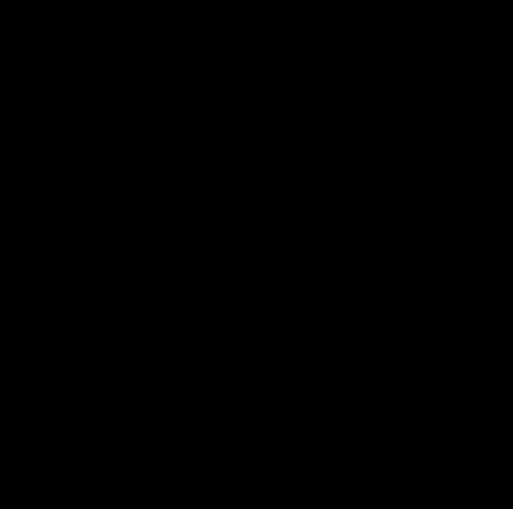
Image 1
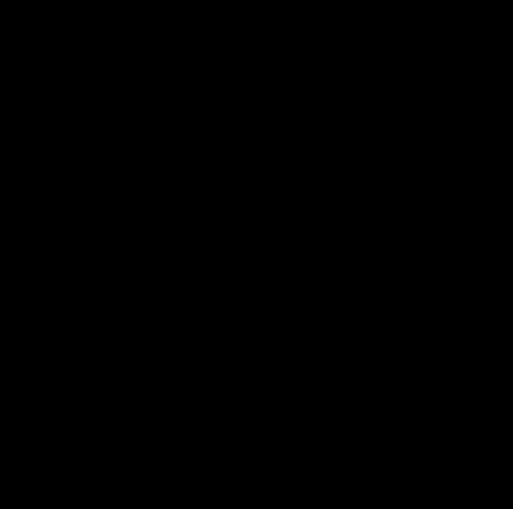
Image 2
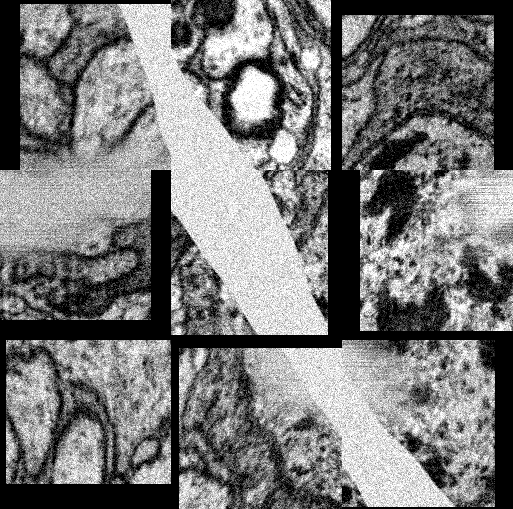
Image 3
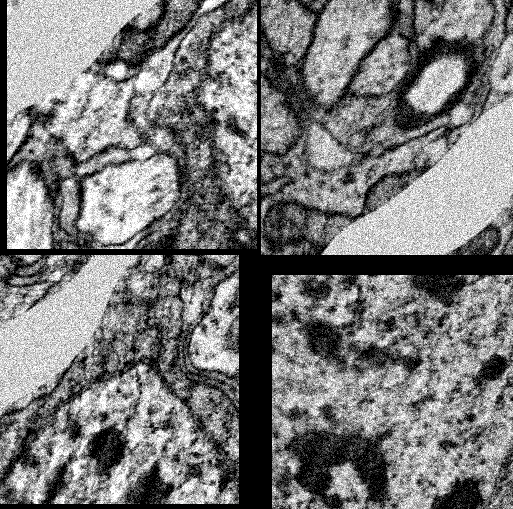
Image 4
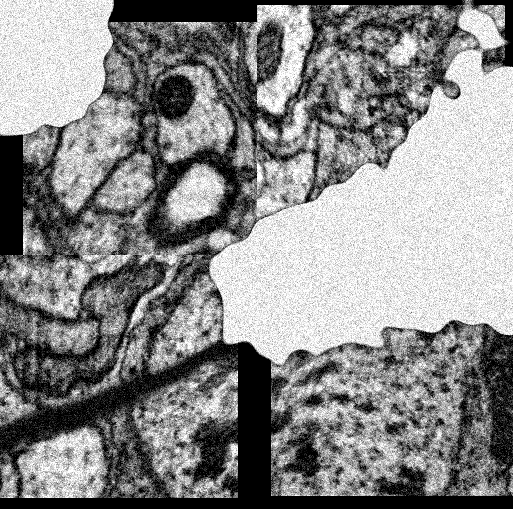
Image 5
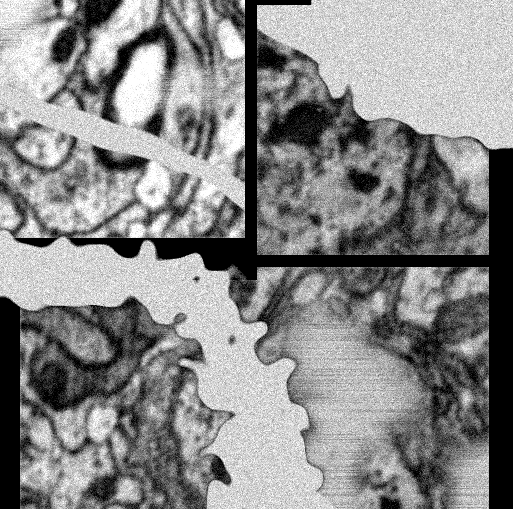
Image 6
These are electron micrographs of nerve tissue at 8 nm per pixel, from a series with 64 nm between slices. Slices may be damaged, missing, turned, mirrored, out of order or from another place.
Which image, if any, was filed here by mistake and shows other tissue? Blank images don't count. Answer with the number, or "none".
none

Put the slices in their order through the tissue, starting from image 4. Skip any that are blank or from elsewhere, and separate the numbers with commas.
4, 5, 3, 6

